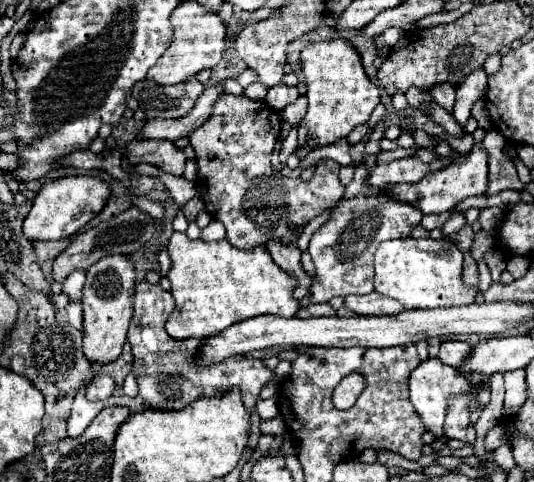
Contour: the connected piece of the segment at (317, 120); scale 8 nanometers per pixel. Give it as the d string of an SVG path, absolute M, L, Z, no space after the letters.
M346 38L306 46L300 56L300 68L308 98L308 110L298 132L298 156L304 158L312 148L346 138L354 126L366 122L380 102L380 90L364 72L360 52Z

